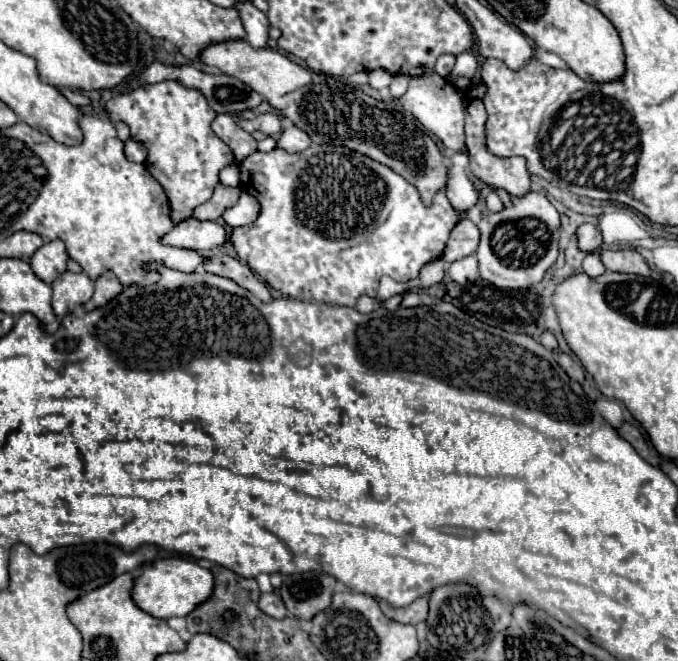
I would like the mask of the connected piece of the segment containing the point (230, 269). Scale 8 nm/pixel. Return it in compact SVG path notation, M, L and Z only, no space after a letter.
M212 255L212 257L208 257L204 267L206 267L208 273L228 277L230 281L236 281L240 287L248 289L254 297L258 297L264 303L272 301L272 295L270 295L266 283L262 283L246 263L242 263L238 259L232 259L228 255Z

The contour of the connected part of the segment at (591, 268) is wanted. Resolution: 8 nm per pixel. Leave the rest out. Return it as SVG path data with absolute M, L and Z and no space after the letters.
M588 253L588 255L584 257L584 261L582 261L582 271L584 271L586 275L590 275L590 277L600 277L606 269L604 269L604 265L602 265L602 261L598 259L596 253Z

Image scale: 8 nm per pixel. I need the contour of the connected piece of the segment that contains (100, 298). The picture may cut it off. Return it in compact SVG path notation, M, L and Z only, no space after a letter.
M106 271L104 275L100 275L96 279L96 291L94 291L94 297L84 305L86 311L92 311L92 309L98 309L100 305L106 305L112 297L118 297L122 293L122 285L118 281L118 277L112 273L112 271Z

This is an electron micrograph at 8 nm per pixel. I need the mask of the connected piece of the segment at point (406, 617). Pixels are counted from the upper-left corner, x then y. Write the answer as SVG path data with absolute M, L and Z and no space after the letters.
M426 593L426 595L420 597L420 599L416 599L412 605L408 605L408 607L404 607L404 609L392 609L392 605L388 605L386 601L380 601L378 597L376 597L376 601L378 601L382 613L384 613L388 619L394 619L394 621L398 621L398 623L416 625L418 621L422 621L422 619L428 617L428 597L430 597L430 593Z

